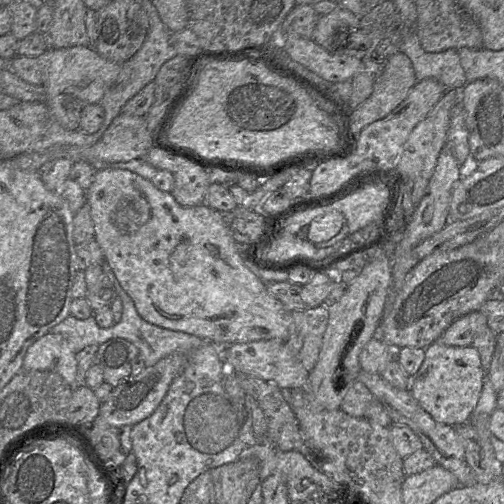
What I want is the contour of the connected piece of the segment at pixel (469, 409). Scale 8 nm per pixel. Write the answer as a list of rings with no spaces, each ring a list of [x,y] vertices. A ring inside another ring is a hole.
[[[436,340],[425,348],[424,361],[410,379],[410,391],[435,421],[454,427],[470,420],[484,382],[485,372],[475,347],[447,346]]]

